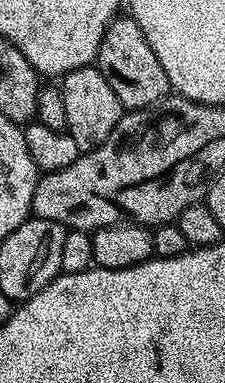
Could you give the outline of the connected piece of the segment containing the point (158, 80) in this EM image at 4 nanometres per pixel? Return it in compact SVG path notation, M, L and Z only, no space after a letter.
M119 16L110 21L104 40L100 40L96 65L127 111L155 106L171 93L168 75L164 73L160 60L156 60L152 44L148 44L144 32L140 32L140 24L136 24L132 17Z

